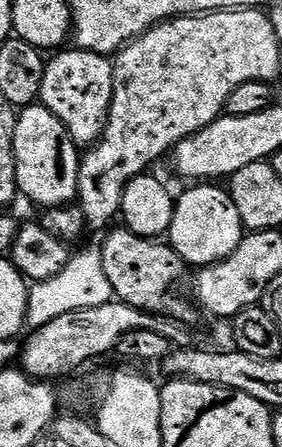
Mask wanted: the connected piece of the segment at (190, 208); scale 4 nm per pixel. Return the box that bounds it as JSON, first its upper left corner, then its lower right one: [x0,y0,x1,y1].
[166,183,245,267]

